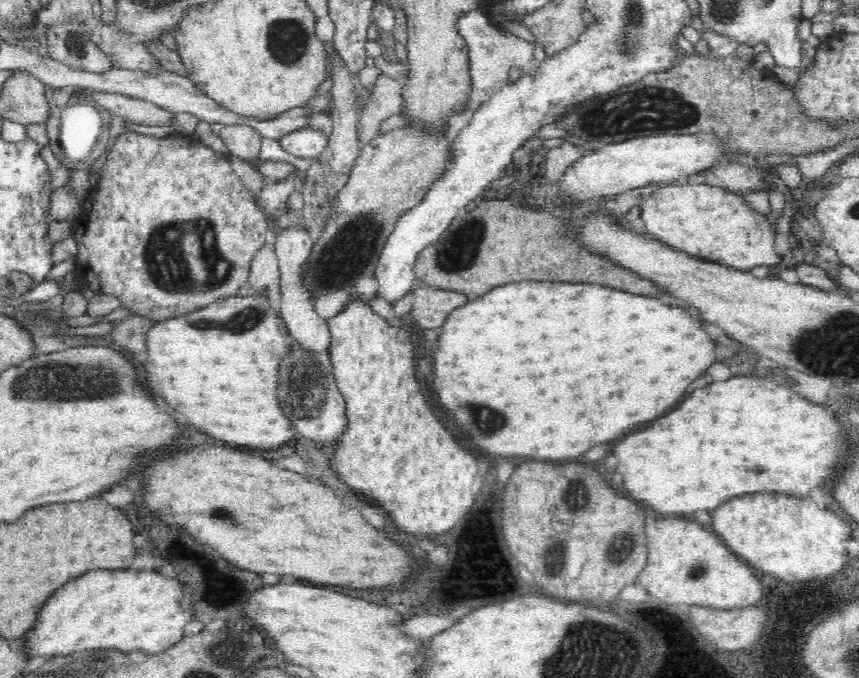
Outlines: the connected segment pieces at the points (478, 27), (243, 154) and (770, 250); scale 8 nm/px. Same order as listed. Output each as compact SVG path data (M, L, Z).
M482 9L460 14L456 27L468 45L471 88L478 88L478 90L496 88L498 90L509 84L510 70L520 70L532 64L534 44L494 27L494 23L490 23L488 15Z
M242 124L224 126L218 135L234 156L245 161L258 158L262 136L251 126Z
M687 182L663 184L640 207L641 218L644 220L647 232L654 234L658 241L666 243L669 247L691 254L702 261L734 267L741 271L760 266L776 266L782 261L782 256L776 253L775 226L768 222L766 216L754 210L752 206L748 206L742 195L730 192L721 186Z

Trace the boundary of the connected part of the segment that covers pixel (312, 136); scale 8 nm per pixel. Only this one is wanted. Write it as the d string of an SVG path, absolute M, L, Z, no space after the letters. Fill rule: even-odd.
M304 126L283 136L279 143L292 156L315 159L326 148L328 139L322 131Z

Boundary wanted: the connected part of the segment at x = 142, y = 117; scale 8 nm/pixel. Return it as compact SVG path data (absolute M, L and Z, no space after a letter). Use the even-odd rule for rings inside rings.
M94 91L92 97L96 103L113 116L122 116L124 120L146 126L172 125L176 113L146 100L132 98L125 94Z

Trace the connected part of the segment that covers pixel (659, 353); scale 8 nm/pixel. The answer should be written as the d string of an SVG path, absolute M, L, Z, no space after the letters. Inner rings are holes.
M528 280L528 282L512 282L506 286L498 286L488 294L467 302L448 314L442 334L440 346L434 352L434 388L438 392L440 404L458 420L458 426L470 434L480 448L492 454L508 456L508 454L524 454L536 460L562 460L584 454L596 444L610 442L628 434L638 424L656 420L666 414L672 406L676 406L686 388L702 376L716 362L716 342L702 328L702 318L685 308L672 308L657 298L632 294L598 284L574 284L574 282L546 282L546 280Z

